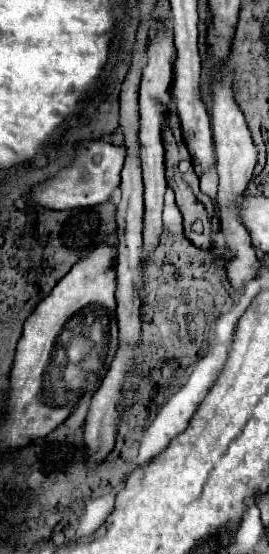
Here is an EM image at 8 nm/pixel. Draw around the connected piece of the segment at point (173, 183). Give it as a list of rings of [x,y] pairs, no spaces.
[[[166,114],[166,122],[164,122],[164,148],[166,148],[166,176],[168,176],[168,186],[176,192],[176,204],[178,204],[182,216],[184,216],[184,232],[186,232],[186,236],[196,246],[210,248],[212,234],[220,228],[220,222],[216,218],[212,200],[206,194],[202,194],[202,190],[198,188],[198,176],[196,176],[194,168],[192,168],[192,156],[190,156],[188,148],[184,146],[180,124],[170,114]]]

